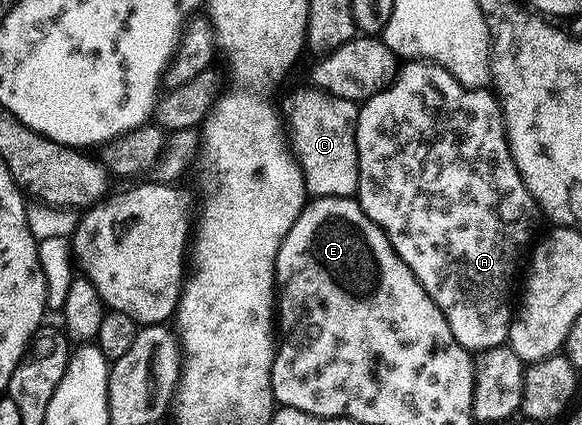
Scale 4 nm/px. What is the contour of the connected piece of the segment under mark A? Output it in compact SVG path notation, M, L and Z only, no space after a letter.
M411 60L403 63L399 67L397 76L393 82L384 90L380 90L375 96L369 96L367 100L358 109L358 125L356 126L356 146L358 147L358 191L356 199L358 205L364 210L364 214L368 214L368 218L372 218L372 222L376 222L384 230L384 234L390 239L390 244L396 250L396 254L408 266L408 270L412 270L414 277L420 282L420 286L424 286L424 290L432 298L432 302L436 302L436 306L440 306L440 310L444 314L444 318L448 322L448 326L452 330L452 334L456 338L456 342L460 342L468 350L481 350L484 348L496 348L507 343L510 334L510 322L512 319L512 300L510 304L510 291L514 288L514 275L518 272L518 259L531 247L534 236L534 219L539 219L540 209L538 203L532 198L532 194L522 181L522 175L518 172L514 159L510 154L510 144L506 141L506 125L502 122L502 108L498 105L498 97L489 91L480 88L466 88L460 82L456 82L456 78L452 78L452 74L448 74L438 64L431 64L420 60Z

